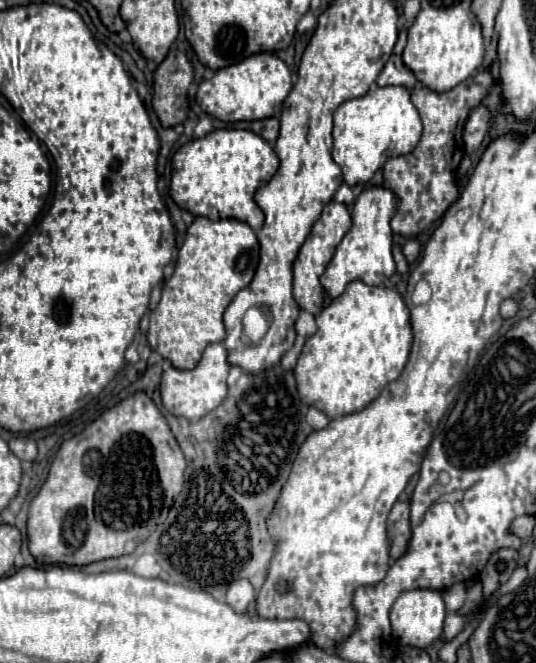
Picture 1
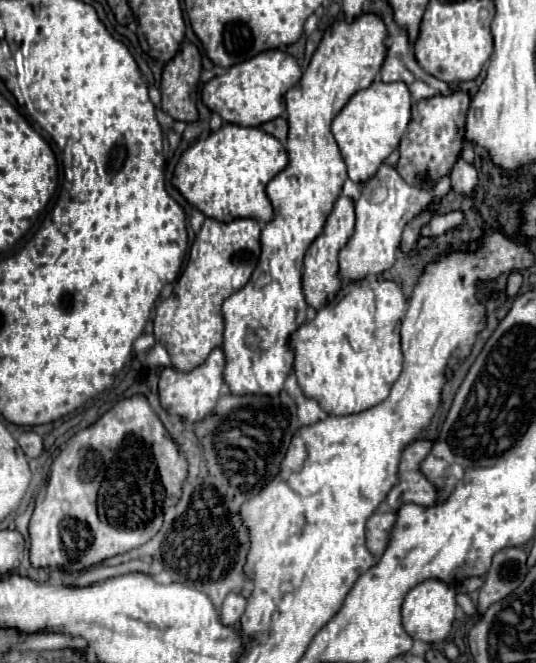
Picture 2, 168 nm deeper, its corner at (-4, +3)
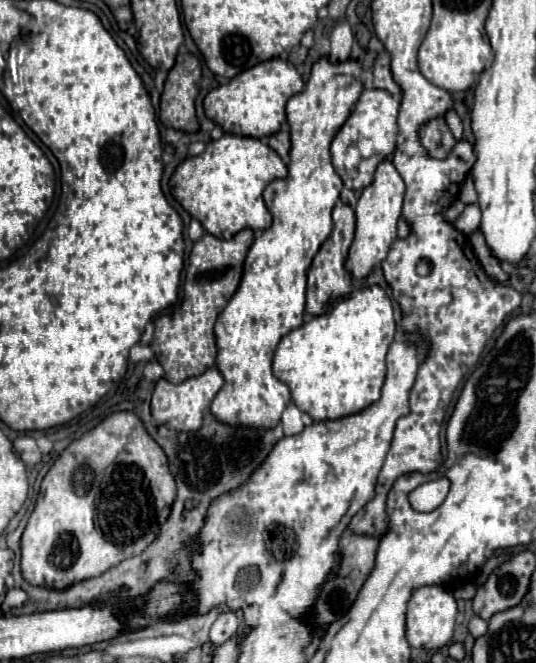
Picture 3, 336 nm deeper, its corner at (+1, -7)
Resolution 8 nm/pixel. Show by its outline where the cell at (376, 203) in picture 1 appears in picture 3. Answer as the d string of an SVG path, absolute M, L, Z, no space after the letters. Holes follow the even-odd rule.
M383 160L377 166L375 180L371 186L367 186L359 202L355 206L355 216L357 216L357 230L355 230L355 240L349 248L349 258L345 268L351 272L355 278L365 278L377 264L381 264L391 248L391 244L397 238L397 222L401 216L401 206L403 206L403 194L405 194L405 184L391 164L391 160Z

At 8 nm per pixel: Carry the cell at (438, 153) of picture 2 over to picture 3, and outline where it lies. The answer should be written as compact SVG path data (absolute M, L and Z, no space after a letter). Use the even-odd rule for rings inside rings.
M437 118L437 120L431 120L423 130L421 130L421 142L425 144L427 152L435 158L445 158L453 144L455 144L455 138L449 130L449 126L445 124L445 120Z

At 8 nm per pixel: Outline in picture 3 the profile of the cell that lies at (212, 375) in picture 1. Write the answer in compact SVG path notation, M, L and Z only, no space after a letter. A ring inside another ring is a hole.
M213 366L209 370L205 370L201 376L193 376L187 378L181 384L171 384L165 378L161 378L155 384L153 390L153 398L151 398L151 416L155 418L157 424L165 424L177 432L193 432L197 428L201 428L203 424L203 414L209 408L211 400L215 398L215 394L221 390L223 386L223 376L219 374L219 370Z

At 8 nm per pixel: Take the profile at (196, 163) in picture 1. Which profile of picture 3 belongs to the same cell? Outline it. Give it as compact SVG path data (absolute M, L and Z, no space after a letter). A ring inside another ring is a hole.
M225 134L219 140L209 142L203 154L195 156L195 158L187 158L185 162L181 162L177 166L177 170L173 172L169 186L171 186L171 194L175 196L175 200L195 220L199 220L209 234L227 240L227 238L233 238L237 232L241 232L245 228L265 230L265 228L271 226L271 214L265 208L263 190L269 182L273 182L277 178L285 178L285 176L287 176L285 162L279 158L279 154L273 148L269 148L261 139Z

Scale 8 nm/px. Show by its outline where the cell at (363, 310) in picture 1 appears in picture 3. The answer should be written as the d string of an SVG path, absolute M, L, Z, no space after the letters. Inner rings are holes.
M381 286L355 290L331 312L285 334L273 356L273 374L291 390L295 406L315 422L363 410L381 396L385 356L395 338L393 304Z

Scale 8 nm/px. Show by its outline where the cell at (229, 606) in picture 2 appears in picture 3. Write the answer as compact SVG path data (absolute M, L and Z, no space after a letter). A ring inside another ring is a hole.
M221 612L209 632L211 644L221 646L225 640L229 640L237 632L237 628L239 628L239 620L237 620L235 612Z

